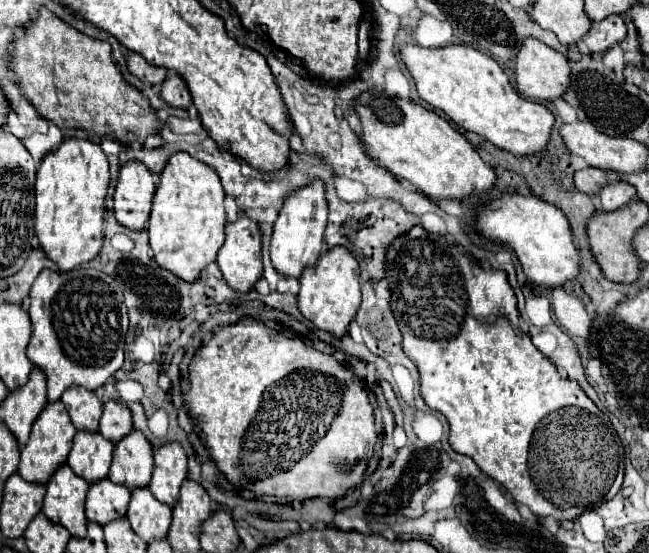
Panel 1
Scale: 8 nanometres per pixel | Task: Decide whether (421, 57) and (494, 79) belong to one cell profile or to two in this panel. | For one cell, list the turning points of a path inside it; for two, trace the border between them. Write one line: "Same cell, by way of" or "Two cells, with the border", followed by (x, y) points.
Same cell, by way of (458, 70)

